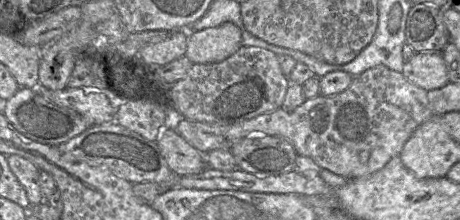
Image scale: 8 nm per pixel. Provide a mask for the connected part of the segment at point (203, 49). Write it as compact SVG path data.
M231 22L201 31L188 32L185 56L192 64L211 64L224 61L242 47L240 29Z

